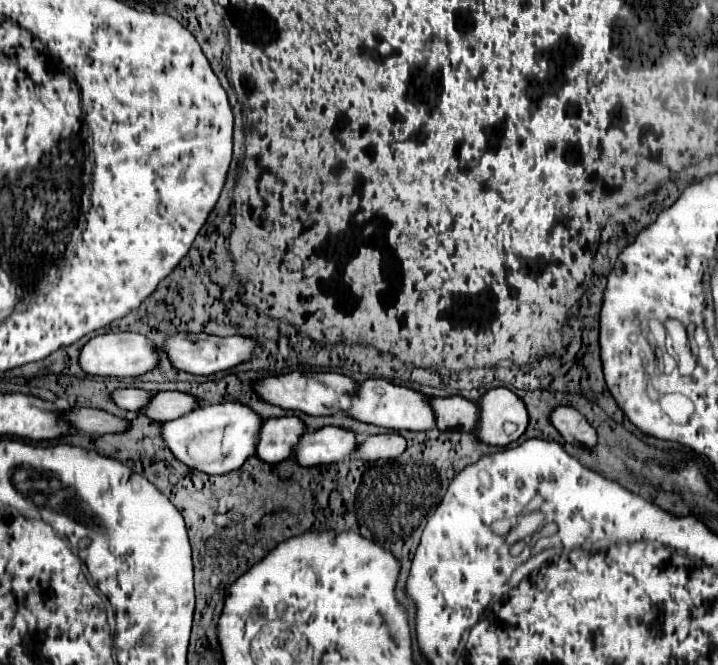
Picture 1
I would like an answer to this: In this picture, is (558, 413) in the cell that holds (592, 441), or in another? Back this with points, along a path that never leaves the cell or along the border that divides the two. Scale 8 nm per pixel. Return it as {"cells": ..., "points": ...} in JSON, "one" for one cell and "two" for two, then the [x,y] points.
{"cells":"one","points":[[573,426]]}

